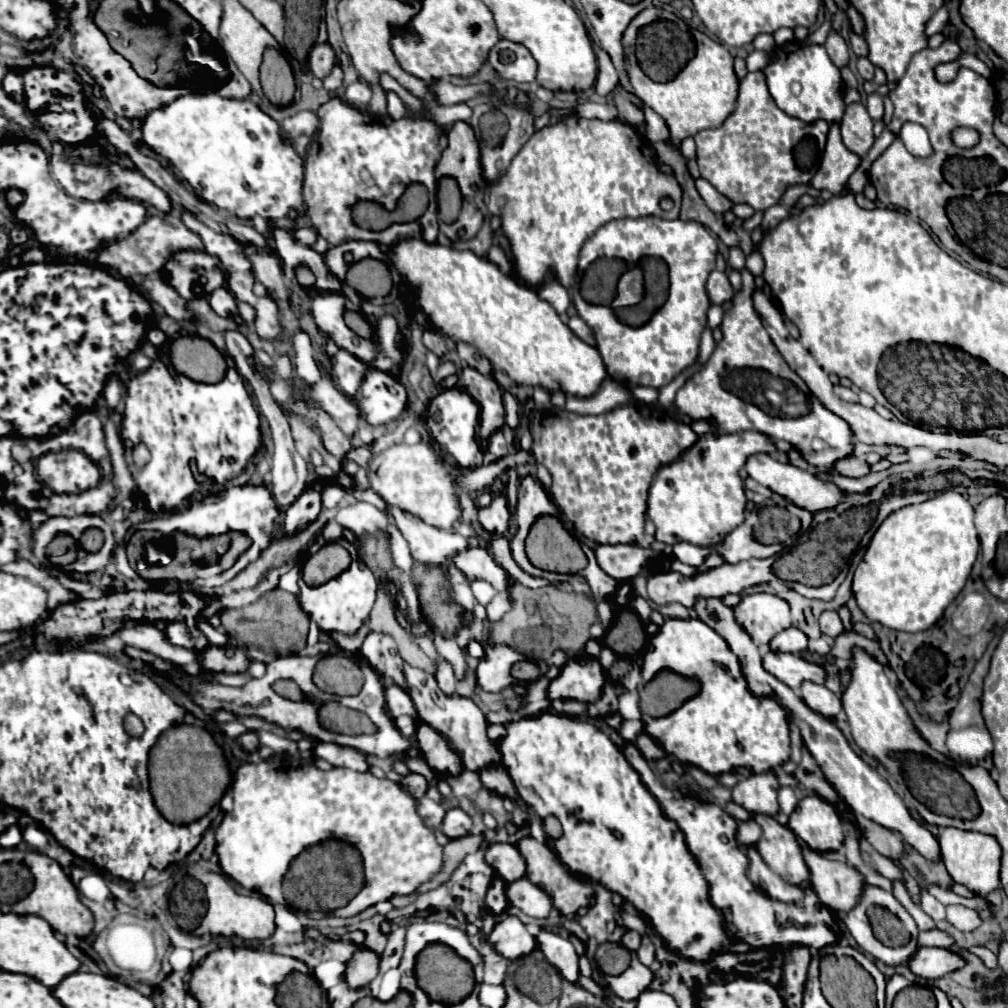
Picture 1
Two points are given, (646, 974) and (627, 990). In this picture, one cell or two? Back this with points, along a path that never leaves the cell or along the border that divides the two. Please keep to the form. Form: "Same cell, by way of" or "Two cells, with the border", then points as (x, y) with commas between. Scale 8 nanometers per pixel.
Same cell, by way of (635, 979)

